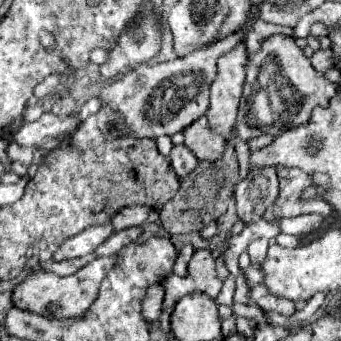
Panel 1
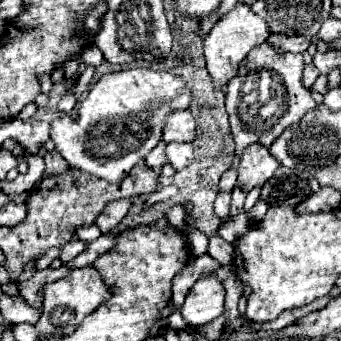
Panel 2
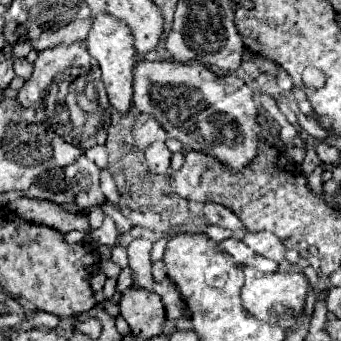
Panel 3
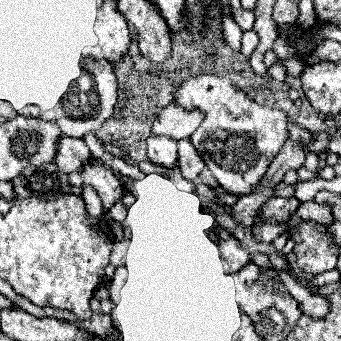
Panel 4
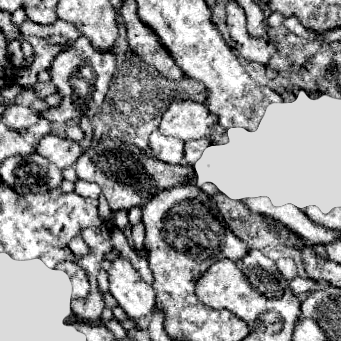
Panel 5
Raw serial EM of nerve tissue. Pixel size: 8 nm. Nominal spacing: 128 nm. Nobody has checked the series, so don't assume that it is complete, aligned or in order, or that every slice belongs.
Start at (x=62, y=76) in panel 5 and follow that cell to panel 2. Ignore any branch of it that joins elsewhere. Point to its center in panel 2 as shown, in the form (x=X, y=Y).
(x=281, y=101)

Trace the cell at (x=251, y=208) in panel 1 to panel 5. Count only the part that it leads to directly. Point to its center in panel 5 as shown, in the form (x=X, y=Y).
(x=64, y=153)

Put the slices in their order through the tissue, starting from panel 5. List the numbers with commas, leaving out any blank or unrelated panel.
5, 4, 2, 3, 1

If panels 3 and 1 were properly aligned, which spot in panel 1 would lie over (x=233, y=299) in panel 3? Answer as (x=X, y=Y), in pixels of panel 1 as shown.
(x=107, y=299)

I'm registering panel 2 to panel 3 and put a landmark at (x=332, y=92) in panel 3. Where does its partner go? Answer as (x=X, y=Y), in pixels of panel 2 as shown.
(x=8, y=92)

